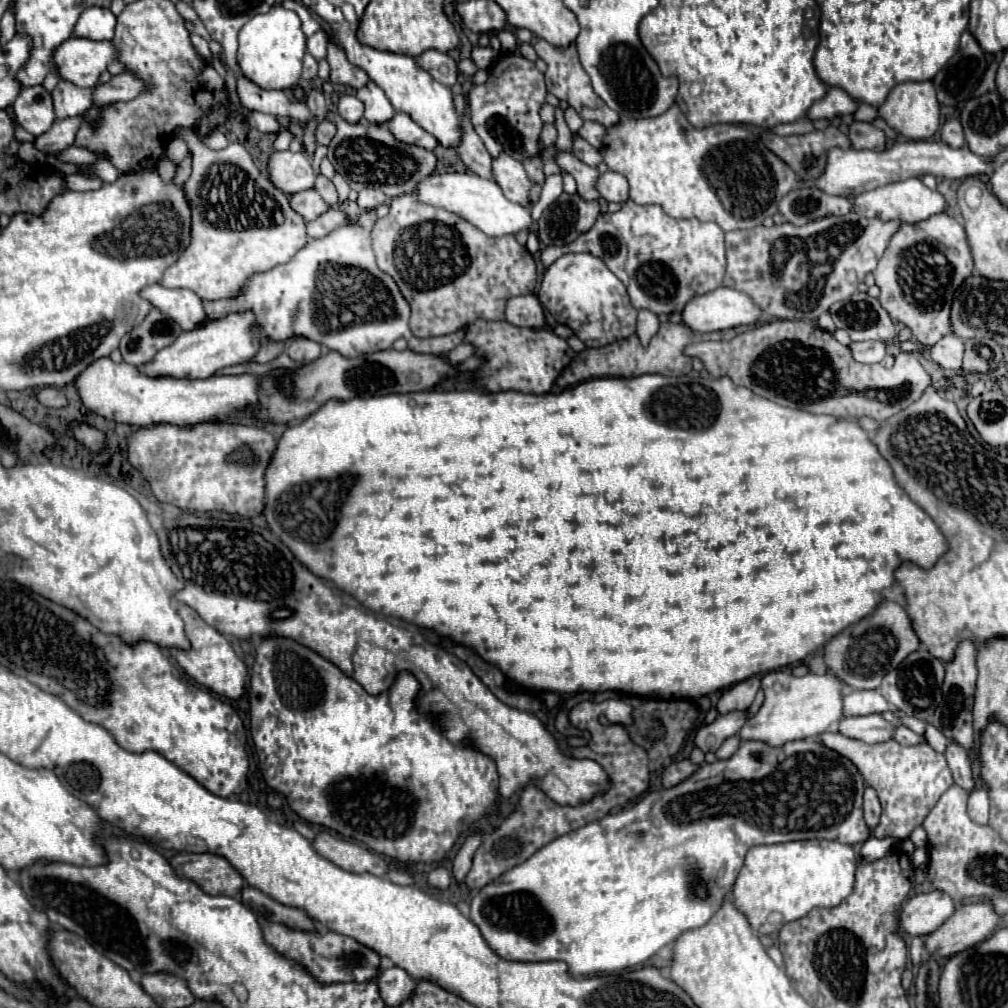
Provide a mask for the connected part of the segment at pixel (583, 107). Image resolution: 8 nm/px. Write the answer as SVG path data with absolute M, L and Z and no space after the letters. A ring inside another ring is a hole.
M537 40L535 50L537 50L539 58L547 62L545 84L547 84L549 92L553 92L559 100L565 100L569 106L573 106L583 120L595 120L595 122L601 122L603 126L613 126L619 122L619 114L615 110L607 108L607 104L603 104L603 100L599 100L595 90L591 88L591 80L579 62L575 44L569 44L567 48L557 48L545 40Z

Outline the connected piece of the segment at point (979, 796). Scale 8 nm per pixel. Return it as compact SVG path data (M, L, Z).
M979 788L979 790L973 790L969 794L969 804L967 804L967 812L969 812L969 818L977 824L987 824L989 820L989 798L987 798L987 790L985 788Z

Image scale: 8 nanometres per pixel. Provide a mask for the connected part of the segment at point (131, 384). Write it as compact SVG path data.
M99 358L95 360L95 364L89 364L75 378L75 388L89 410L107 420L131 426L149 426L149 424L195 426L199 422L213 422L233 412L243 412L247 410L249 404L259 402L257 378L251 374L211 376L205 380L147 376L135 366L127 362L115 364L111 358Z

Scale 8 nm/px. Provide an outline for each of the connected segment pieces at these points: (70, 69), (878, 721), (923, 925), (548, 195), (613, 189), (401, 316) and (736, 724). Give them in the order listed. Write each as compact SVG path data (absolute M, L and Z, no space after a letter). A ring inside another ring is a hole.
M69 38L55 50L55 68L61 78L87 88L99 82L107 66L119 58L119 48L111 40Z
M869 714L857 718L843 718L839 724L839 732L865 744L879 744L895 736L895 724L887 722L881 714Z
M933 890L927 894L915 894L903 904L899 928L909 936L923 936L937 930L951 918L957 904L945 892Z
M549 176L549 178L545 180L541 198L539 198L539 202L533 206L533 218L535 218L535 220L543 214L543 210L545 210L553 200L559 198L561 186L563 186L563 184L561 184L561 178L559 178L559 176Z
M605 172L597 180L597 190L607 202L627 202L629 200L629 184L627 178L617 172Z
M369 210L361 214L353 224L337 228L325 238L311 240L287 264L275 266L273 270L263 274L253 274L239 298L203 302L207 320L227 316L229 312L253 310L257 314L257 320L263 324L263 336L267 340L287 340L291 336L305 336L309 340L325 344L329 350L341 352L347 358L357 358L379 350L387 350L399 338L405 338L409 342L409 348L415 352L431 352L431 354L451 352L459 342L463 342L467 328L461 328L455 334L447 334L439 338L417 338L411 334L409 330L411 308L403 298L403 294L399 292L395 280L391 280L391 276L381 272L375 262L375 254L371 248L371 228L375 226L375 222L377 222L377 212Z
M747 710L743 712L729 712L725 716L717 716L717 720L709 726L703 726L697 732L695 746L699 746L703 752L715 752L727 738L735 736L743 724L749 720Z

